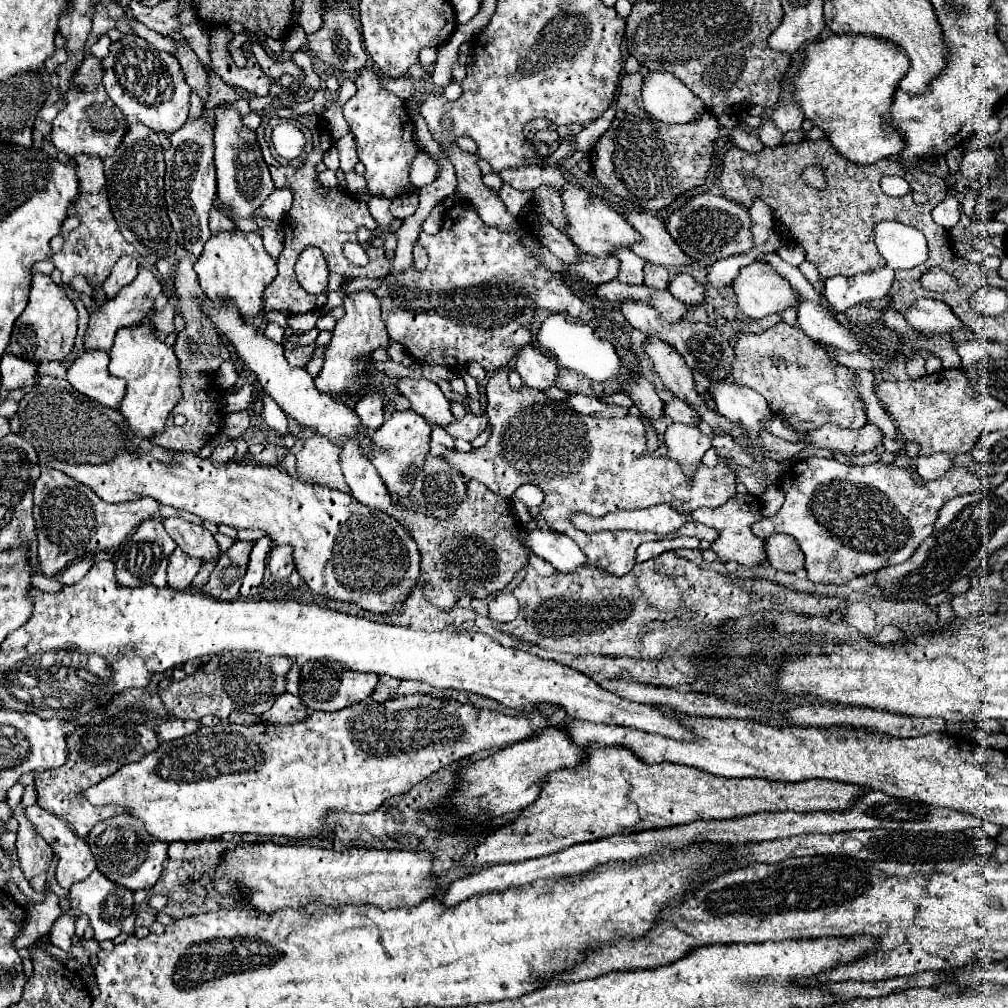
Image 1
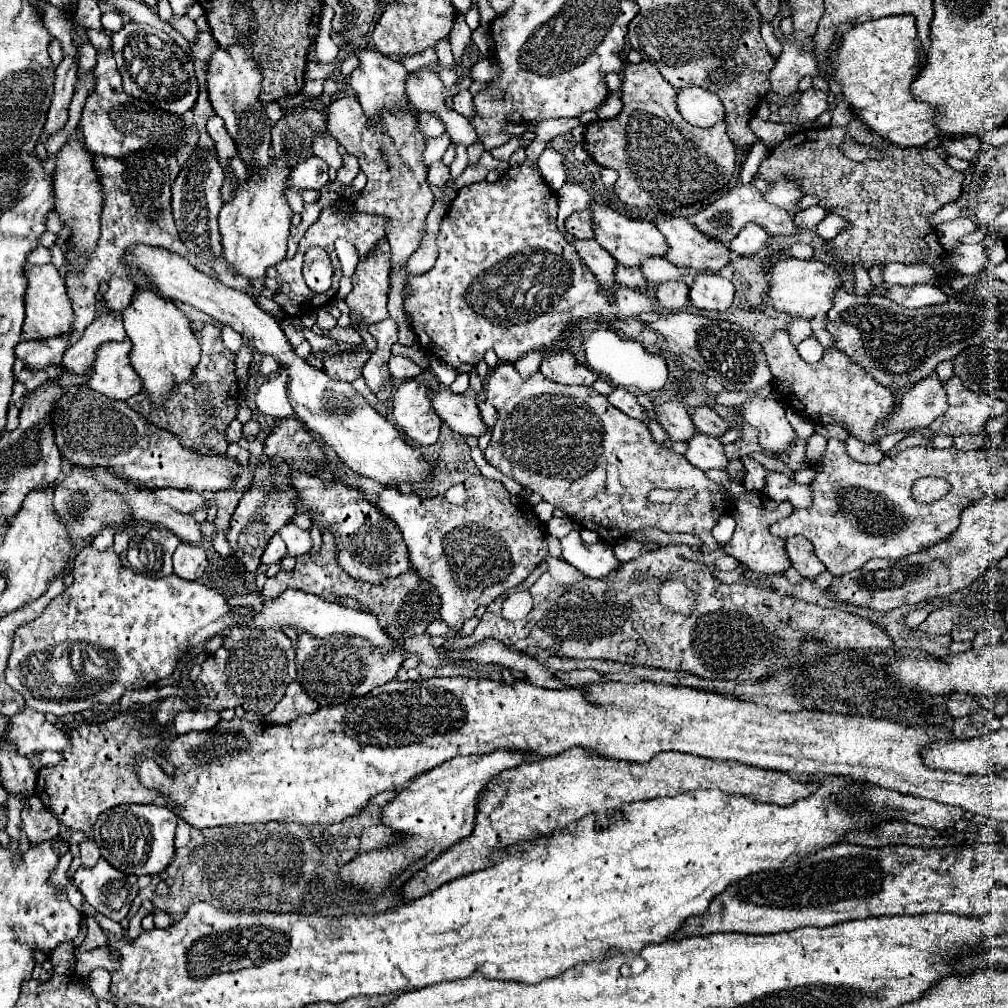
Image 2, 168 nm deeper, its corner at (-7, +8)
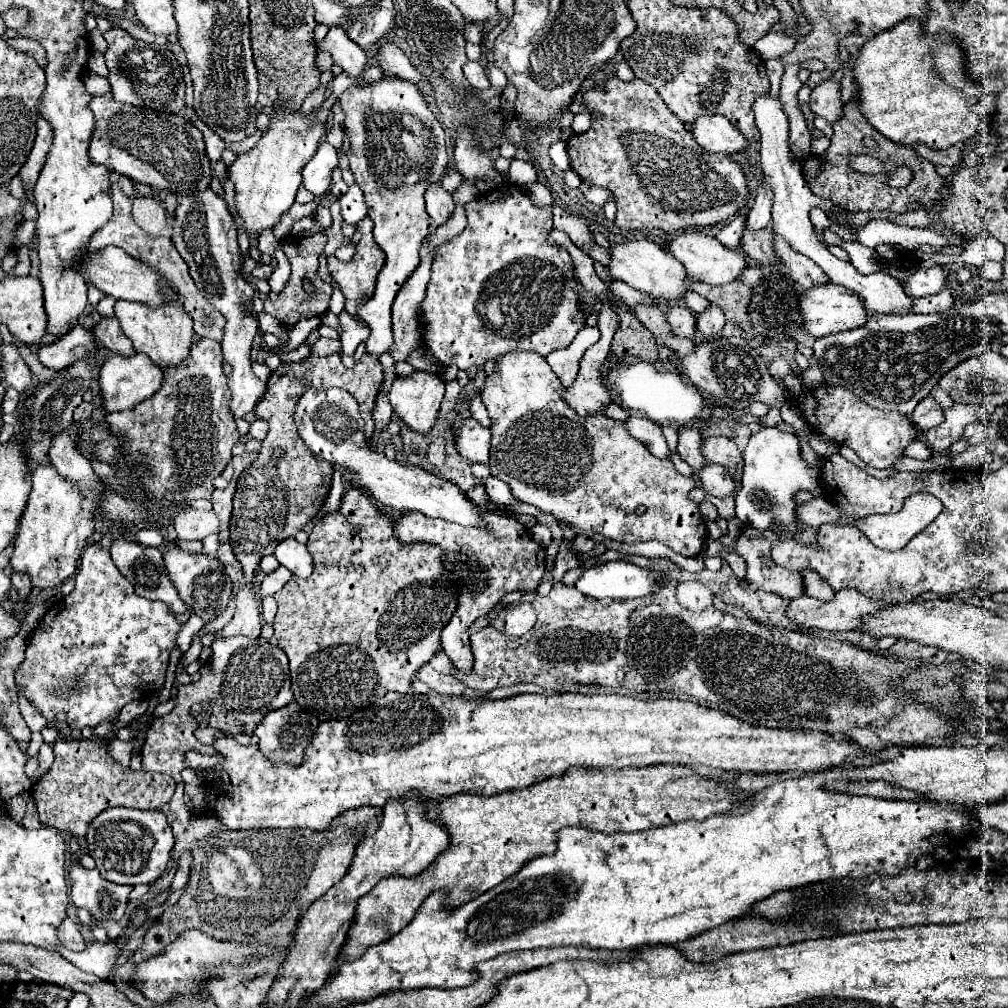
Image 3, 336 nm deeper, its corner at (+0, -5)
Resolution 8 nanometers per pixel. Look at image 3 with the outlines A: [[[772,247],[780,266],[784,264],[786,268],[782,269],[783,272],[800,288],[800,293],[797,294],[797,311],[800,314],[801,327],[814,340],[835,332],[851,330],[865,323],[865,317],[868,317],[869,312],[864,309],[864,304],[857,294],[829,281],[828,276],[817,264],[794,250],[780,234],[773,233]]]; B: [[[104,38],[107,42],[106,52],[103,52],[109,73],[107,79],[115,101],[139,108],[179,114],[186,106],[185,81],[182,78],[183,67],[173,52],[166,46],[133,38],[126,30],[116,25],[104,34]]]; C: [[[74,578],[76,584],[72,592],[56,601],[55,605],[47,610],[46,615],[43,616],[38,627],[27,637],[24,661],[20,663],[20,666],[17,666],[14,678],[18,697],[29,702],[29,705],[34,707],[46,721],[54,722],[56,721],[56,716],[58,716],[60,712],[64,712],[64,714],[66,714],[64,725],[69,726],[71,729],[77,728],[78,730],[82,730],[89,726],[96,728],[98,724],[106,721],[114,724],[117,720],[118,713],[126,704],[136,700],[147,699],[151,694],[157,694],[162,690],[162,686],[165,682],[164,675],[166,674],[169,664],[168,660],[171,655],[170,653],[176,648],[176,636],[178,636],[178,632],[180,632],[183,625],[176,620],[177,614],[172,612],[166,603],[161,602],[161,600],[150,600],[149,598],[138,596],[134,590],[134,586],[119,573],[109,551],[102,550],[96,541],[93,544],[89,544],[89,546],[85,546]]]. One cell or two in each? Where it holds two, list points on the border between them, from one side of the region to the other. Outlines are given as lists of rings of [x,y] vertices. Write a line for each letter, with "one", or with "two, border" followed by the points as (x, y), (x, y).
A: two, border (828, 282), (814, 283), (800, 290)
B: one
C: one

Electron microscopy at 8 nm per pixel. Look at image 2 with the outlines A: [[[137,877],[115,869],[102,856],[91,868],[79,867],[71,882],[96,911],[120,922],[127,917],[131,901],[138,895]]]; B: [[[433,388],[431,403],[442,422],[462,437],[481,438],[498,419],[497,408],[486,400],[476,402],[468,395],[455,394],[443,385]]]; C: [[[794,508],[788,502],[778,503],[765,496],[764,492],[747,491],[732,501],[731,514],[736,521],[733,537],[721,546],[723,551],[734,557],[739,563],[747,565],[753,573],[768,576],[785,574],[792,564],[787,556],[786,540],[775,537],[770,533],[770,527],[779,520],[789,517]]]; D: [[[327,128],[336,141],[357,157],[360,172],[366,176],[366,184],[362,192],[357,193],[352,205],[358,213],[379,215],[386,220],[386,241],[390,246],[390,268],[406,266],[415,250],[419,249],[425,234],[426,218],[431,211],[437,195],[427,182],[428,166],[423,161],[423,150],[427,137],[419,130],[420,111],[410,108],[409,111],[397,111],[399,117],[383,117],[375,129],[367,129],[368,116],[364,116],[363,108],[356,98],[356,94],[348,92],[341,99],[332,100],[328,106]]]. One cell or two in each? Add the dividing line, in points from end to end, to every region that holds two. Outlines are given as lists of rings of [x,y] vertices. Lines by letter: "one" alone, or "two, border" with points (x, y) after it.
A: one
B: two, border (478, 402), (479, 416), (489, 428)
C: one
D: one

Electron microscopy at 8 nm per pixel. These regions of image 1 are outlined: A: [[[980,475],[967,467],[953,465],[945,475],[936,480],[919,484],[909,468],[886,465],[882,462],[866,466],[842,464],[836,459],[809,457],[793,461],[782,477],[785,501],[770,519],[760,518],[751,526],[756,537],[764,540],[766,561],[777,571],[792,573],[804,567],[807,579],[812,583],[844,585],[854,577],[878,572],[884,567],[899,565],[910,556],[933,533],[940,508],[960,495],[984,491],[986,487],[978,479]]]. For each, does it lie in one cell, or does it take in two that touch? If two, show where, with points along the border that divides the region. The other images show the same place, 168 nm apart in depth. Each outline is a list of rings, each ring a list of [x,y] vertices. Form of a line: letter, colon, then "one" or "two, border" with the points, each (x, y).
A: two, border (764, 540), (772, 533), (787, 533), (795, 540), (799, 551), (804, 557), (803, 566)

